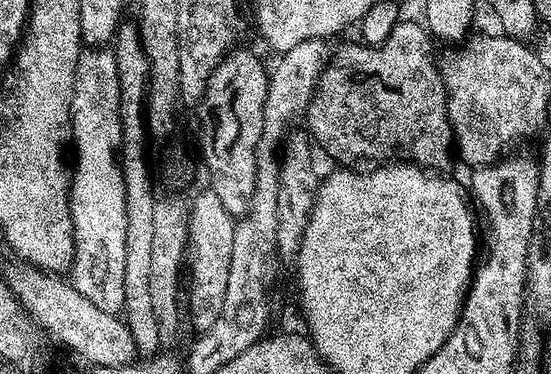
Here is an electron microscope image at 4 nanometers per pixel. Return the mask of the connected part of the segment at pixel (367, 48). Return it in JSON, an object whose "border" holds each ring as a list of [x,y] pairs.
{"border":[[[400,19],[390,35],[384,42],[378,46],[368,45],[365,43],[357,43],[358,45],[344,45],[336,54],[331,54],[330,60],[325,64],[324,69],[320,73],[320,82],[316,85],[316,94],[312,97],[311,104],[308,105],[306,114],[306,128],[315,144],[320,145],[333,157],[334,160],[340,161],[345,166],[355,166],[355,161],[372,161],[368,163],[415,163],[423,165],[426,169],[433,171],[443,170],[444,164],[448,161],[448,152],[451,154],[454,149],[454,138],[452,135],[452,124],[448,118],[448,92],[444,86],[444,79],[440,74],[440,66],[438,64],[437,54],[432,54],[432,43],[434,37],[432,33],[419,21],[406,21]]]}

